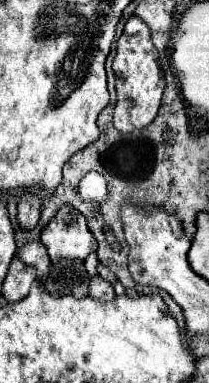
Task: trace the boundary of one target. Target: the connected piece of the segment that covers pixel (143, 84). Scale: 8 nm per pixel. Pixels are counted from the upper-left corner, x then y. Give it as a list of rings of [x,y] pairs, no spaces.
[[[131,16],[127,20],[123,36],[117,42],[113,70],[117,76],[117,104],[113,112],[113,126],[119,132],[131,132],[149,126],[157,116],[165,88],[165,78],[159,66],[159,54],[155,52],[155,46],[151,42],[149,28],[137,16]]]

